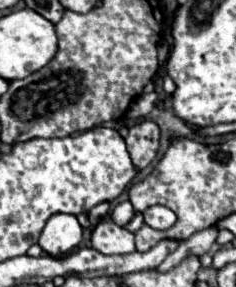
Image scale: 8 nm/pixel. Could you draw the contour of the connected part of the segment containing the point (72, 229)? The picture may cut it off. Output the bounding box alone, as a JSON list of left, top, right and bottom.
[37,214,83,258]

